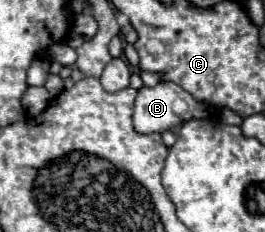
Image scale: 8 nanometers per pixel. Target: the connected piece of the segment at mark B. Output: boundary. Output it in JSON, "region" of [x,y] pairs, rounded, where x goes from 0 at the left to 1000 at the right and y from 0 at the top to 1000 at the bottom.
{"region":[[[604,353],[581,379],[528,379],[506,440],[506,560],[528,578],[611,578],[619,560],[649,560],[672,534],[694,534],[717,509],[785,509],[785,457],[755,448],[717,397],[657,353]]]}

